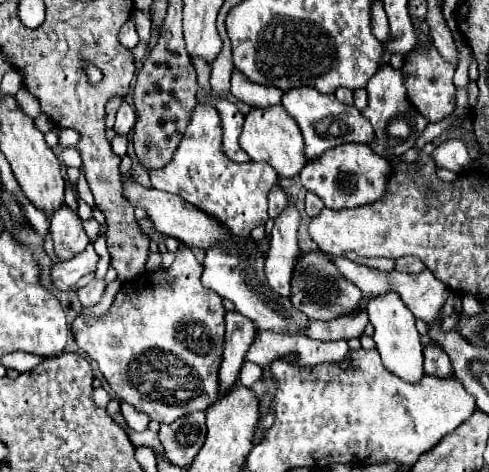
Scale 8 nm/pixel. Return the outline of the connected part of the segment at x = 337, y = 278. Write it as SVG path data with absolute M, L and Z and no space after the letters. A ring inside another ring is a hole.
M319 251L303 253L297 261L293 281L291 281L291 303L301 309L309 319L329 321L345 313L353 313L359 309L361 291L349 283L341 273L337 273L337 267Z

